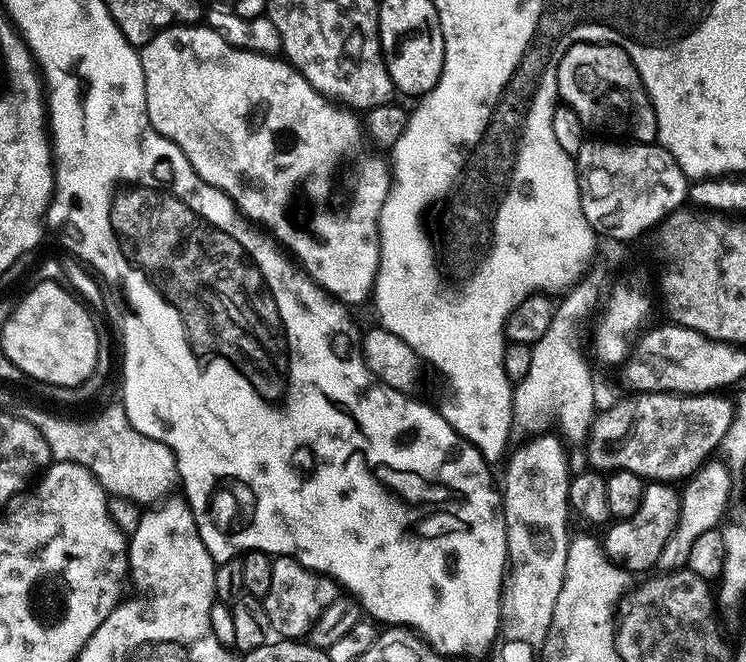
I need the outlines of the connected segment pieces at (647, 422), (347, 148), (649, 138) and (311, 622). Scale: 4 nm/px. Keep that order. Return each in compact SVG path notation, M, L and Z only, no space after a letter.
M637 392L628 394L625 400L597 411L592 428L588 431L586 449L593 469L601 474L629 472L644 477L648 482L687 481L703 468L711 452L719 449L728 429L730 400L724 394L676 395L670 392Z
M182 24L171 28L163 28L150 42L146 42L139 49L140 61L142 62L142 74L146 82L146 110L148 111L148 120L170 142L174 142L186 154L190 166L201 178L210 186L222 190L230 199L236 203L236 207L255 222L261 229L267 230L295 259L301 268L311 276L315 284L324 288L330 286L329 294L336 297L349 306L360 304L364 299L373 295L376 286L376 275L378 274L378 262L380 261L380 236L366 234L366 236L356 236L350 240L338 240L338 236L328 234L324 228L324 198L316 198L316 194L322 192L322 188L316 192L316 178L326 178L326 168L336 168L336 162L340 156L346 156L346 152L358 152L366 150L366 138L358 138L358 133L362 131L361 121L356 121L357 113L343 106L337 106L327 96L323 96L310 82L306 82L303 74L293 68L287 60L275 56L263 56L250 50L242 50L230 46L222 34L215 32L213 28L207 26L193 26L191 24Z
M571 44L558 66L557 97L563 107L574 110L582 118L585 129L608 138L651 144L656 140L658 122L646 86L634 62L613 44Z
M290 556L273 559L274 575L270 581L270 594L263 600L264 609L272 623L272 631L280 638L304 638L315 627L323 611L338 599L336 581L302 566Z

